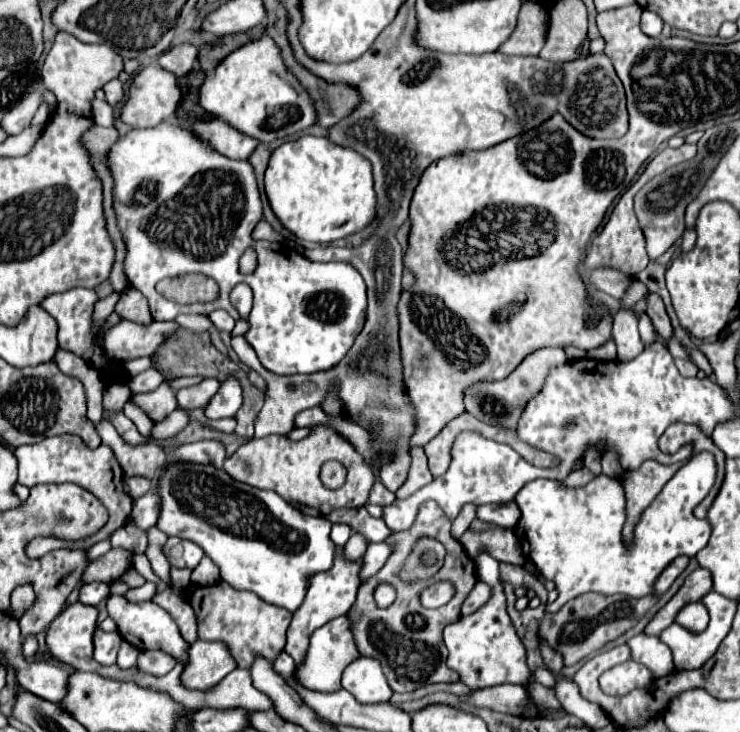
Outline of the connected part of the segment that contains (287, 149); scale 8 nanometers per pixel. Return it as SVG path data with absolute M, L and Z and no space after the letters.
M303 135L297 141L283 143L269 159L265 171L265 193L279 221L299 239L313 243L333 243L369 227L377 217L377 193L373 189L373 165L361 153L331 143L327 137Z

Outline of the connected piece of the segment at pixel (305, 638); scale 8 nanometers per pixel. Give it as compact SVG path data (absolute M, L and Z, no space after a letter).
M337 549L333 567L329 571L317 573L313 575L313 579L309 579L309 591L305 597L305 603L293 613L293 621L287 629L287 645L285 651L295 659L295 663L301 663L307 647L309 647L309 637L315 629L319 629L321 625L325 625L327 621L345 615L357 597L357 589L359 589L359 573L363 567L363 557L359 557L357 561L351 561L345 557L343 549Z

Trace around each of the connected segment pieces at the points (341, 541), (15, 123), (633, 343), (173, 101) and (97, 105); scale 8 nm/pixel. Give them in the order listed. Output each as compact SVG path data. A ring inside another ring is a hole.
M333 525L333 531L331 531L333 543L335 543L337 547L343 547L343 545L349 541L351 533L353 533L353 529L349 529L349 527L345 527L345 525Z
M39 87L37 91L33 91L33 95L27 95L21 103L17 103L17 107L13 107L13 111L9 111L9 113L3 117L1 127L3 127L9 135L21 133L25 127L29 127L35 111L39 109L41 103L55 105L55 95L53 95L53 91L49 91L47 87Z
M647 295L643 299L639 299L633 307L621 307L615 313L613 339L617 343L619 361L631 361L643 351L643 345L639 341L637 321L639 321L639 313L645 313L645 299L647 299Z
M155 65L145 67L143 71L137 73L137 77L131 83L129 89L129 99L121 109L121 119L135 127L135 129L147 129L147 127L157 127L161 121L169 119L171 115L177 113L177 107L181 103L181 87L177 81L177 75L173 75L171 71L161 71Z
M93 99L93 115L95 115L97 125L115 127L115 111L113 111L113 107L107 101Z

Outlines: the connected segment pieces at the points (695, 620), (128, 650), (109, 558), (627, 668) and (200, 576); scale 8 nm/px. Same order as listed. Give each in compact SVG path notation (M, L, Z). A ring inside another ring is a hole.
M689 603L679 611L677 623L689 631L705 631L709 623L709 611L703 603Z
M123 641L123 643L121 643L121 649L119 649L117 665L119 665L121 669L131 669L131 667L135 665L135 659L137 659L137 655L139 655L139 651L137 651L137 649L135 649L131 643Z
M111 549L105 555L97 557L89 567L87 573L83 575L83 583L91 583L91 581L105 581L105 583L113 583L115 579L119 579L129 567L131 567L131 553L125 549Z
M627 661L607 669L599 679L599 687L607 695L621 697L637 687L645 687L649 681L653 681L653 673L645 665Z
M203 557L199 567L193 569L191 581L193 581L193 585L215 585L219 581L219 571L211 559Z

